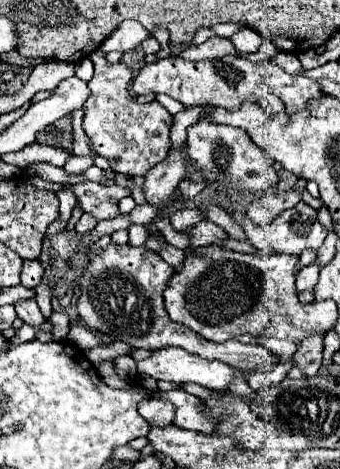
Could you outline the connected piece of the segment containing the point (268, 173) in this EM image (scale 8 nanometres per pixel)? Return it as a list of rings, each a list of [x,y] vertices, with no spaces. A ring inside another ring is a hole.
[[[200,117],[200,121],[188,129],[186,153],[188,161],[198,169],[188,175],[188,179],[194,181],[210,179],[214,187],[224,187],[228,191],[262,191],[278,183],[278,175],[272,167],[274,161],[266,157],[244,129],[212,123],[210,117]]]

